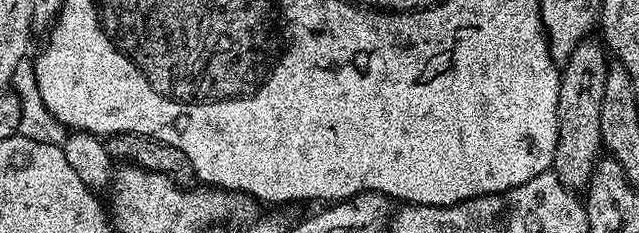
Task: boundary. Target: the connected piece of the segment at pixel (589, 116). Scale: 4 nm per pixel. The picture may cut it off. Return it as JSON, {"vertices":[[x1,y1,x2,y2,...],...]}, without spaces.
{"vertices":[[587,38,580,41,576,50,572,50,560,72,558,145,554,151,552,170,558,181,575,194,590,187,590,179,603,151,600,102,604,102,607,67,607,49,597,39]]}

